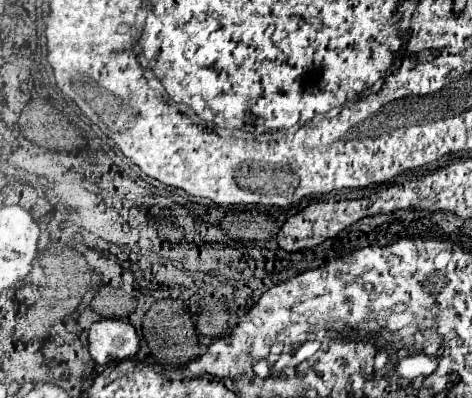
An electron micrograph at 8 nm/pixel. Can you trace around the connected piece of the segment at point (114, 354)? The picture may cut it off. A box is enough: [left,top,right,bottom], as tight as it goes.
[88,318,140,364]

